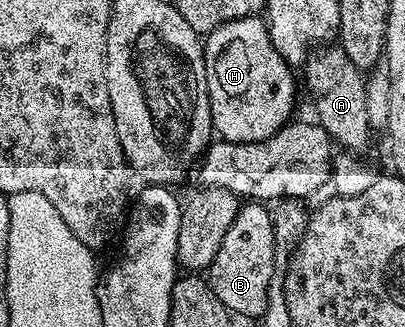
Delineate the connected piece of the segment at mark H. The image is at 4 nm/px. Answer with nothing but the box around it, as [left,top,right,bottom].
[203,16,297,143]

